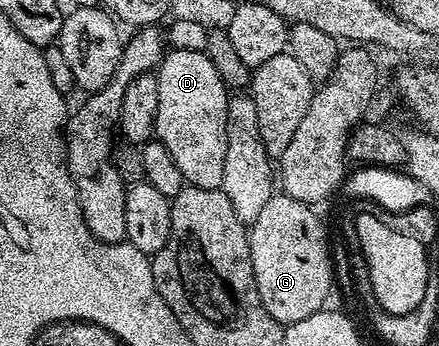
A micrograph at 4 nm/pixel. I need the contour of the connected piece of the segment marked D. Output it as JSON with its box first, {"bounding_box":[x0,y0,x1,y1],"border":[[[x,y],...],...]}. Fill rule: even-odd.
{"bounding_box":[154,50,229,188],"border":[[[168,50],[157,68],[159,92],[154,138],[169,149],[177,169],[192,187],[222,188],[227,148],[229,88],[202,51]]]}

